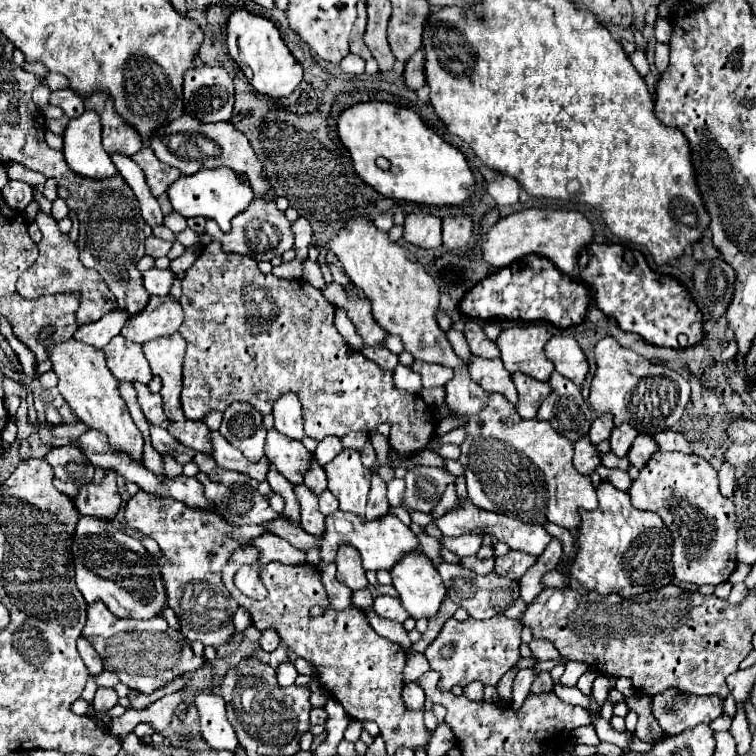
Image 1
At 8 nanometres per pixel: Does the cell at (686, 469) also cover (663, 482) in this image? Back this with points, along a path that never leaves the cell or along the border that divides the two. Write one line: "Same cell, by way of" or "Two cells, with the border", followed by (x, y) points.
Same cell, by way of (677, 475)

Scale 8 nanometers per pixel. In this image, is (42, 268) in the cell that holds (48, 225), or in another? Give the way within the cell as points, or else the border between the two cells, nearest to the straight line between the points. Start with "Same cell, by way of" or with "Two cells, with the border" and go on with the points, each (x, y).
Same cell, by way of (46, 272)

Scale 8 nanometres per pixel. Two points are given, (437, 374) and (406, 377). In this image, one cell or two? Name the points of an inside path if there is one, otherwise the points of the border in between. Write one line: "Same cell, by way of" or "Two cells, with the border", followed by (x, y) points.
Two cells, with the border (411, 366), (411, 369), (419, 373), (419, 375), (422, 377), (422, 384), (424, 388)

